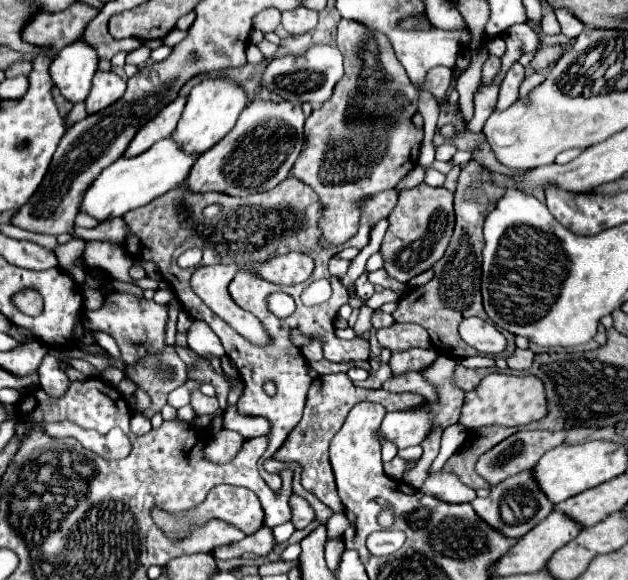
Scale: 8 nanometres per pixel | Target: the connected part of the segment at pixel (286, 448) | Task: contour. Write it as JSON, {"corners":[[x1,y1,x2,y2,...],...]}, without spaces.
{"corners":[[347,374,317,376,313,380,311,388,309,388,309,400,305,404,305,414,303,414,301,422,289,432,285,444,273,456,275,460,281,460,281,462,297,462,303,468,303,472,301,472,303,488,313,492,333,512,341,512,343,504,341,504,341,500,337,496,335,476,333,476,331,462,329,462,329,442,339,432,339,428,345,422,349,410,357,402,363,402,363,400,379,402,389,412,393,412,393,410,415,410,415,408,421,408,421,404,423,406,427,404,427,398,423,398,421,394,415,394,415,392,385,392,383,388,369,390,369,388,355,386]]}

